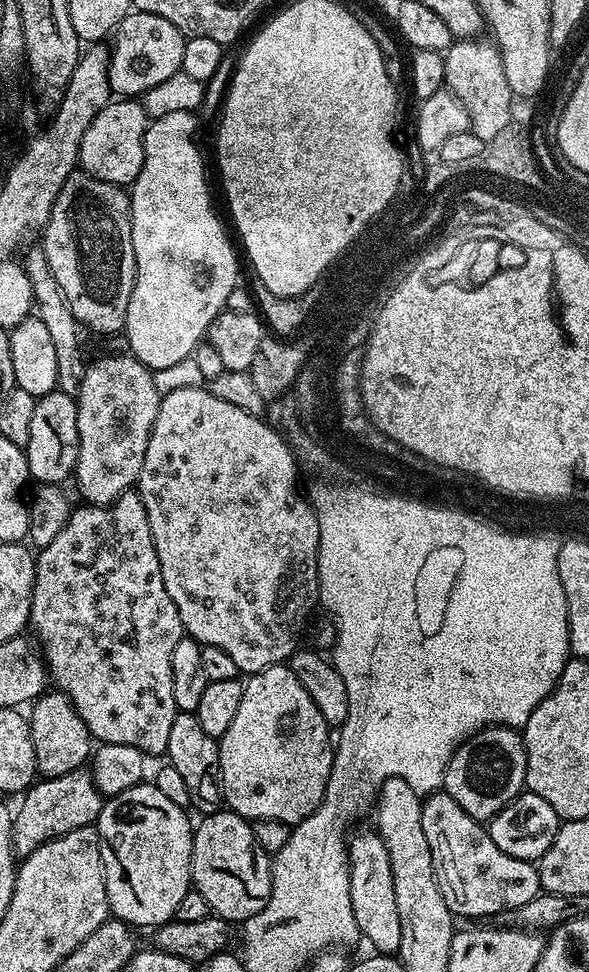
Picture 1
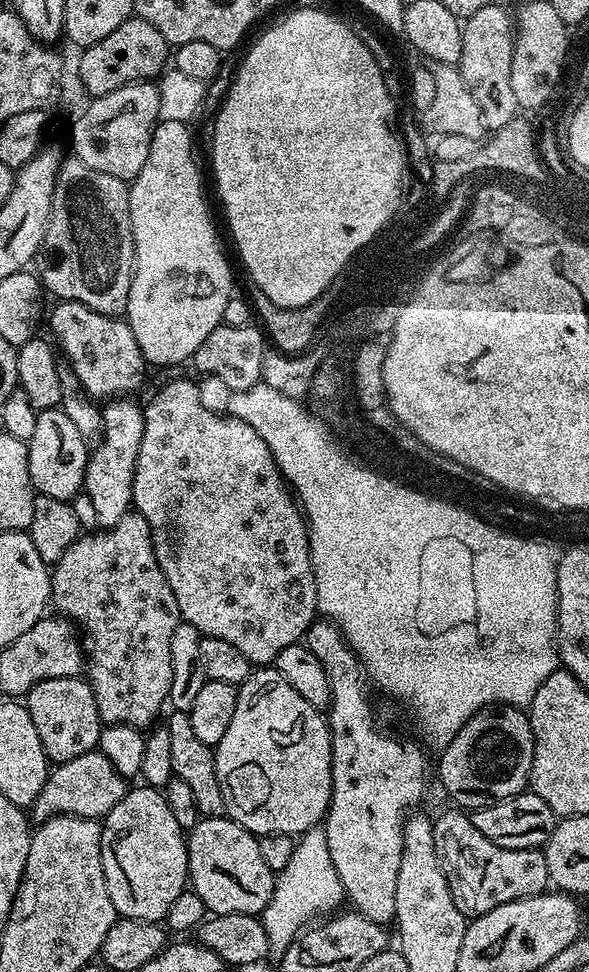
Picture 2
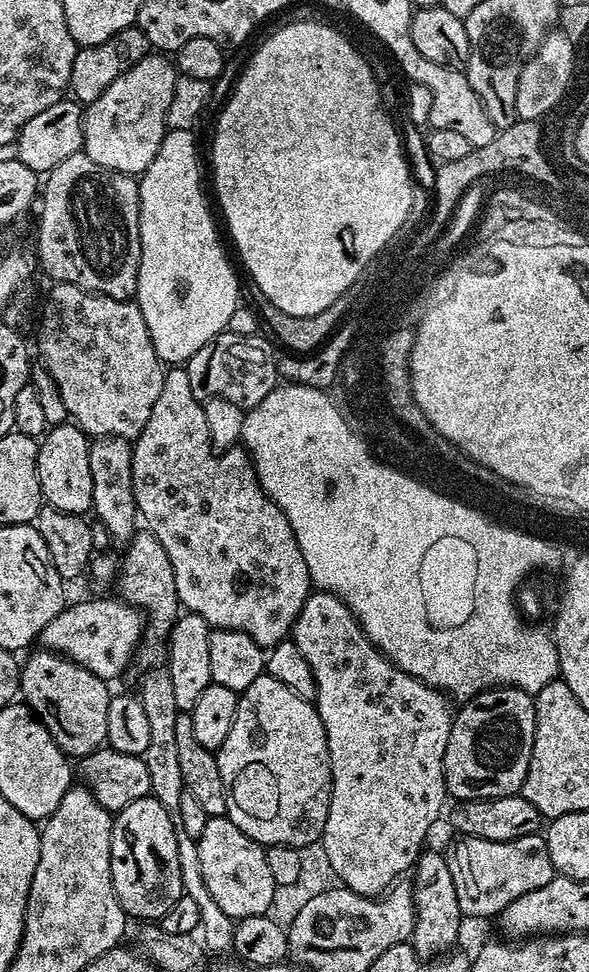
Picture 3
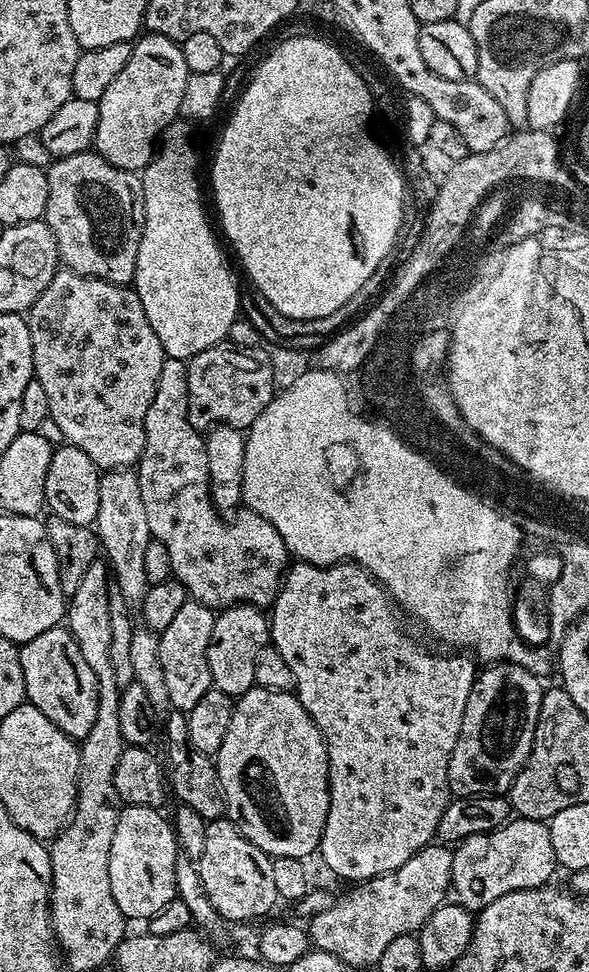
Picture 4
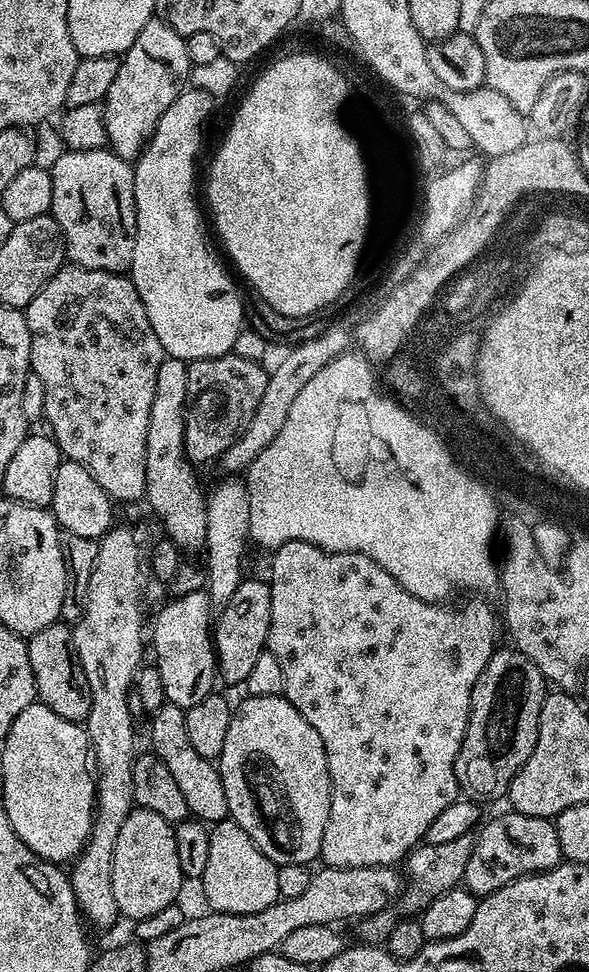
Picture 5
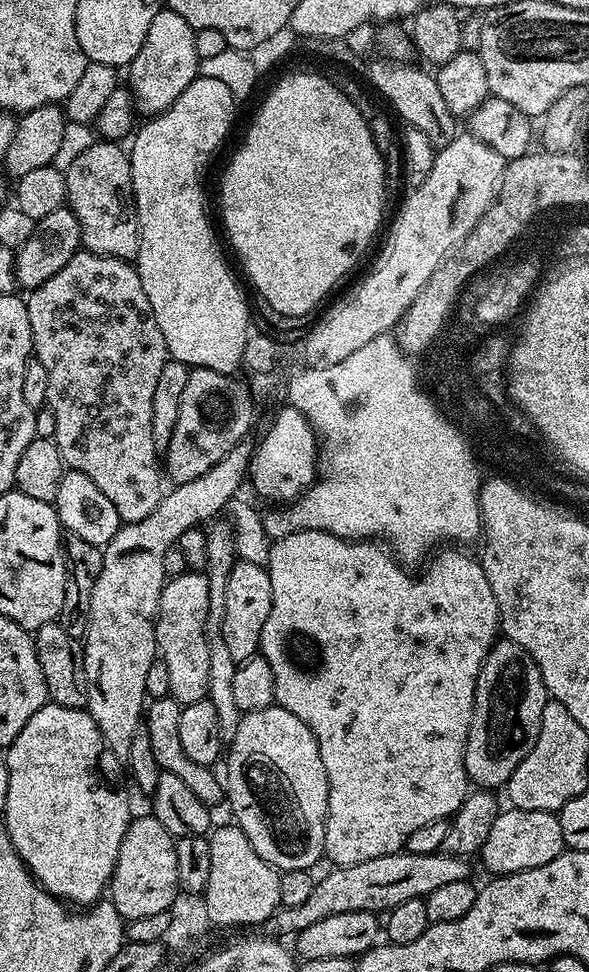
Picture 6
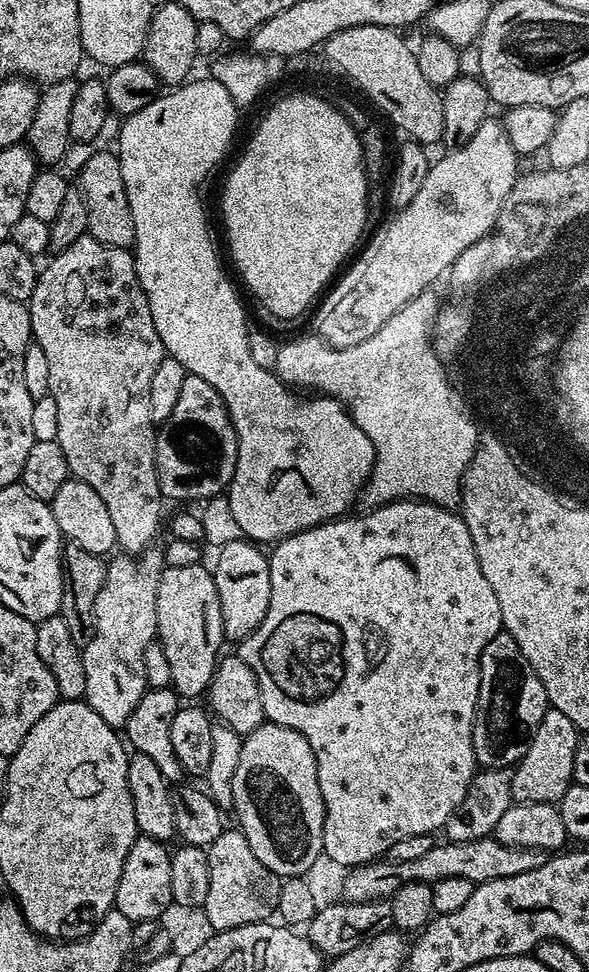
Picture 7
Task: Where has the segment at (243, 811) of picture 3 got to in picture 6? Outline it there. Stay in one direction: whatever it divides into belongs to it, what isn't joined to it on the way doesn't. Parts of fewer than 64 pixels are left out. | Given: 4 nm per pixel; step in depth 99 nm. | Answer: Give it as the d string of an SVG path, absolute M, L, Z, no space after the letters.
M273 706L241 715L238 734L227 745L228 780L226 776L226 804L232 807L234 823L250 838L250 846L266 863L280 872L308 870L316 859L324 856L324 819L328 816L328 779L318 742L290 710Z

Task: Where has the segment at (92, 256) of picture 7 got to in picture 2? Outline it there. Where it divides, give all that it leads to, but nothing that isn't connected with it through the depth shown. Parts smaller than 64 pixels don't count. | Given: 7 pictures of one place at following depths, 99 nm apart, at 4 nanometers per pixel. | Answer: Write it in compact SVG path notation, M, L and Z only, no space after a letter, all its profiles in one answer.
M73 300L55 305L52 312L52 332L59 351L64 351L67 367L78 378L80 387L96 402L109 402L117 398L128 398L140 388L144 380L146 361L130 330L127 319L98 314L90 306L82 306Z

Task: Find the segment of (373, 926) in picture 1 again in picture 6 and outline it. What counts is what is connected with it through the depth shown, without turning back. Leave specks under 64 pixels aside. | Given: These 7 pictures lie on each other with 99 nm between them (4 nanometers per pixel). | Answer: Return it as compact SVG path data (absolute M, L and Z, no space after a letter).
M301 528L298 532L291 532L271 541L266 567L270 578L272 605L270 618L266 618L266 626L262 626L259 655L264 656L266 662L270 662L270 670L274 670L275 703L290 710L290 714L296 715L297 718L302 718L302 722L310 726L318 742L318 750L322 754L328 779L324 856L332 859L333 865L349 868L358 866L358 862L370 862L370 858L382 858L386 854L401 851L407 845L410 834L414 834L414 830L455 816L462 802L470 795L470 781L466 774L464 755L474 710L476 679L488 652L498 639L500 615L498 602L494 602L494 590L490 590L490 582L486 582L486 574L479 559L475 555L467 556L456 548L459 547L441 547L427 561L428 569L420 577L416 577L407 576L403 572L405 569L394 559L393 553L376 542L344 540L329 532L309 528Z

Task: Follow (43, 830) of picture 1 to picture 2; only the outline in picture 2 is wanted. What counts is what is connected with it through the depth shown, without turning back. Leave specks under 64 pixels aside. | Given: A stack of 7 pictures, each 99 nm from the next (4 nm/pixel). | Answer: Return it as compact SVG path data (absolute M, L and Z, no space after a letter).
M93 750L86 754L78 754L78 758L70 758L70 762L55 765L49 771L46 786L40 791L38 799L30 805L30 816L36 822L65 814L103 821L104 817L110 814L110 810L114 810L114 806L122 802L128 791L129 781L120 776L118 770L114 770L106 754Z

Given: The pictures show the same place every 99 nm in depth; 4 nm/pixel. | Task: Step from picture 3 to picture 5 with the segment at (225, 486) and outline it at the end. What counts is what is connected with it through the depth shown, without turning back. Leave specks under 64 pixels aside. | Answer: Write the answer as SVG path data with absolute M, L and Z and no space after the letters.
M165 358L158 366L158 382L154 382L154 406L150 406L150 426L146 430L146 504L164 523L167 539L177 548L203 549L206 534L205 489L200 489L197 469L184 453L184 410L188 407L186 382L188 364Z

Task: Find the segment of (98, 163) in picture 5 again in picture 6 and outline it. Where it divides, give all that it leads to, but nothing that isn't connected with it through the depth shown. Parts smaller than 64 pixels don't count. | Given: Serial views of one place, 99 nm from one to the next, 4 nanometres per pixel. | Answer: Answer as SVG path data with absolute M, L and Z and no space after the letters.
M98 142L90 150L82 150L78 158L64 173L68 191L67 207L78 218L80 243L85 249L99 256L113 256L119 260L135 261L140 249L140 231L136 221L136 203L132 200L132 167L128 161L129 153L120 149L116 142Z

